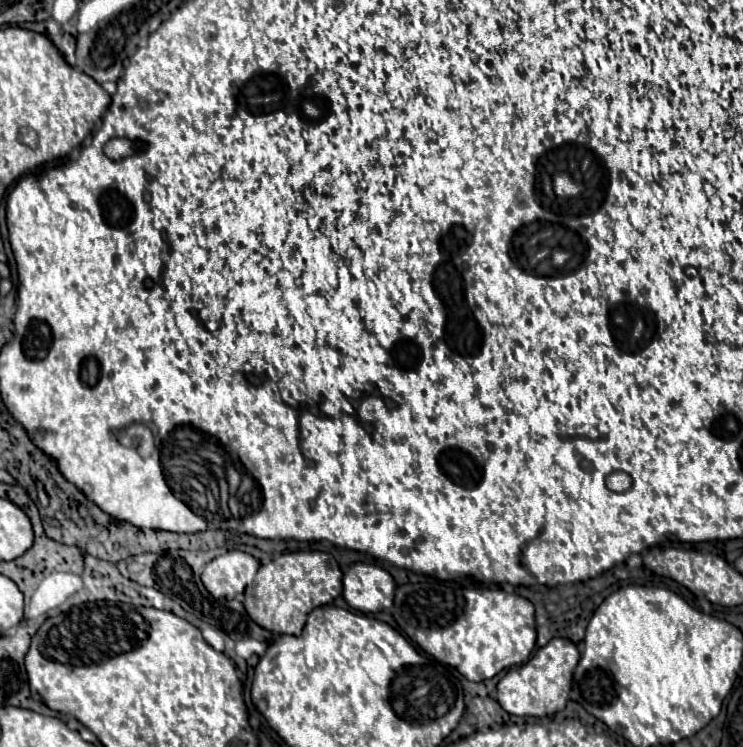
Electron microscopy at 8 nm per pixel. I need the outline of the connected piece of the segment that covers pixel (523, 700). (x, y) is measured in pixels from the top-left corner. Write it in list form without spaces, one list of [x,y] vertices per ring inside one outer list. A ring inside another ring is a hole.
[[[552,638],[528,662],[510,668],[500,678],[498,682],[500,706],[516,716],[538,716],[538,718],[564,710],[572,688],[572,674],[578,660],[580,660],[580,652],[572,640]]]

